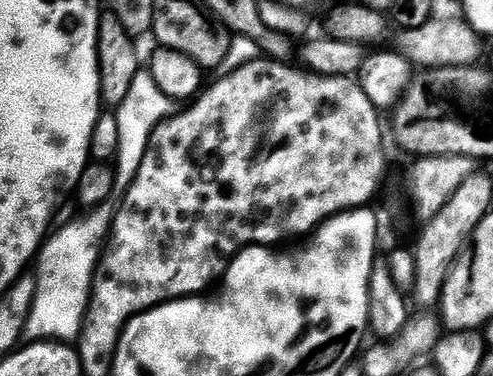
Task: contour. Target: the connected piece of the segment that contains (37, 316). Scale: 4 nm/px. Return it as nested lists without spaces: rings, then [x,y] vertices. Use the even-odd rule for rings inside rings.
[[[97,209],[89,220],[76,220],[65,228],[57,227],[45,239],[34,264],[36,297],[30,318],[24,327],[25,337],[32,342],[72,342],[84,328],[88,304],[92,301],[92,283],[96,267],[110,235],[113,213]]]

